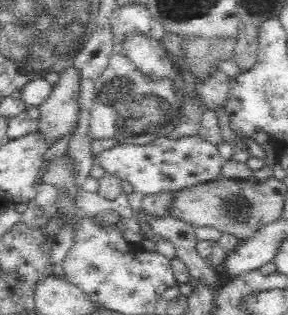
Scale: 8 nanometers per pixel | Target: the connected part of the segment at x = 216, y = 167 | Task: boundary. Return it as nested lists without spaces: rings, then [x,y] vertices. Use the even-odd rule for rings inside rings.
[[[197,134],[174,141],[167,137],[157,137],[143,146],[131,143],[119,144],[99,152],[94,159],[96,166],[99,166],[105,173],[116,175],[122,182],[133,185],[135,192],[141,192],[144,195],[166,189],[184,189],[215,181],[224,163],[216,145],[205,142]]]

